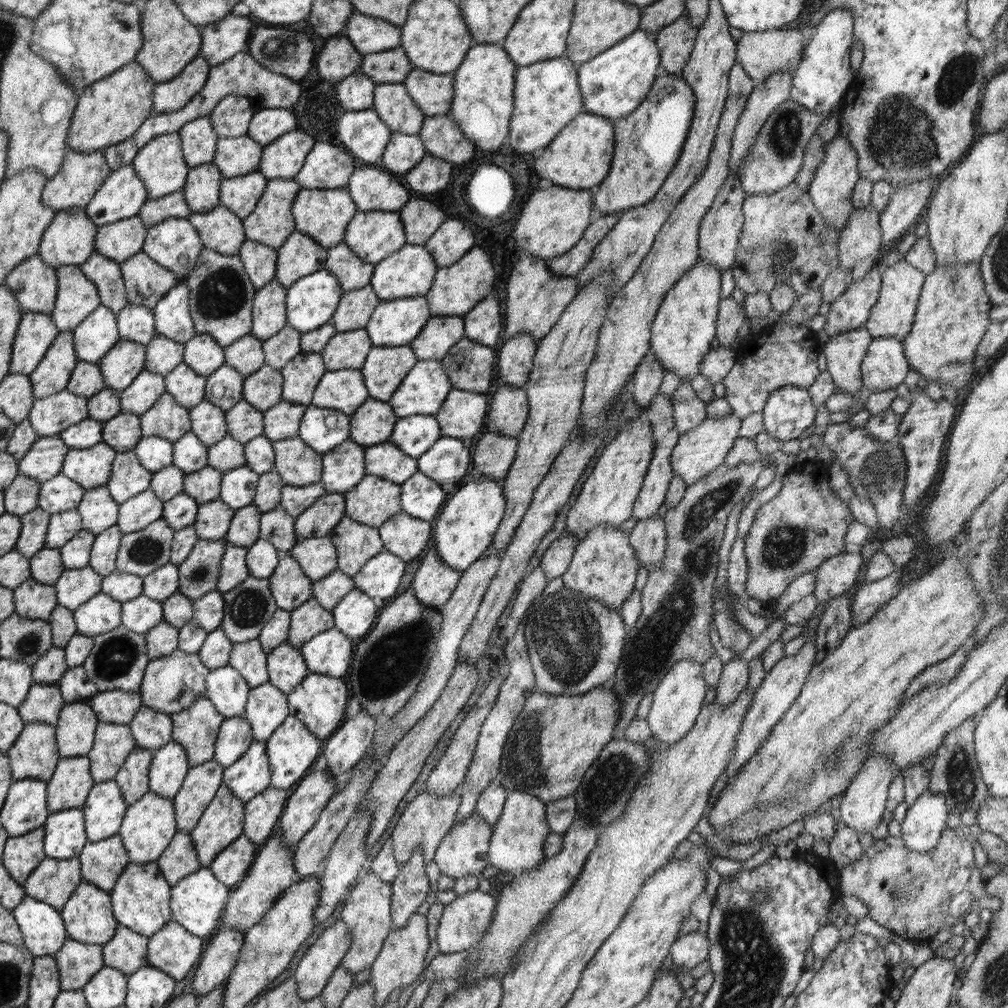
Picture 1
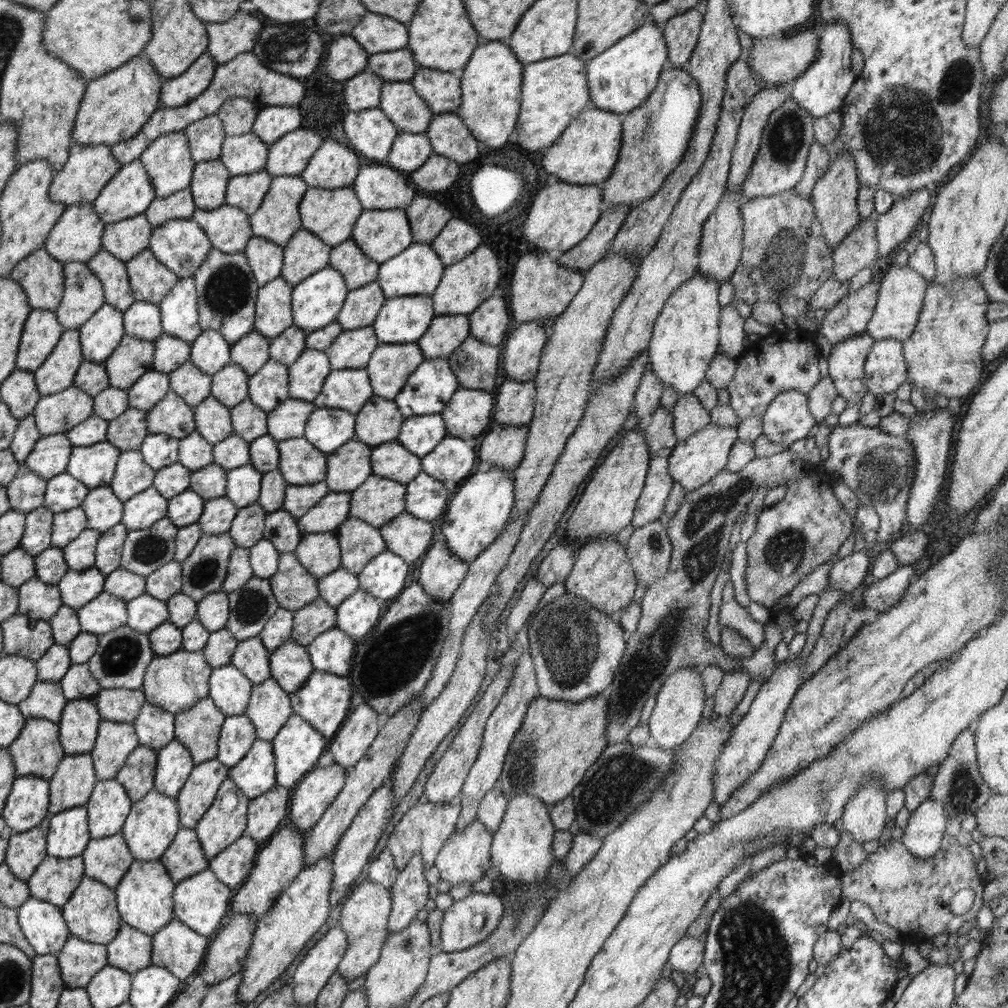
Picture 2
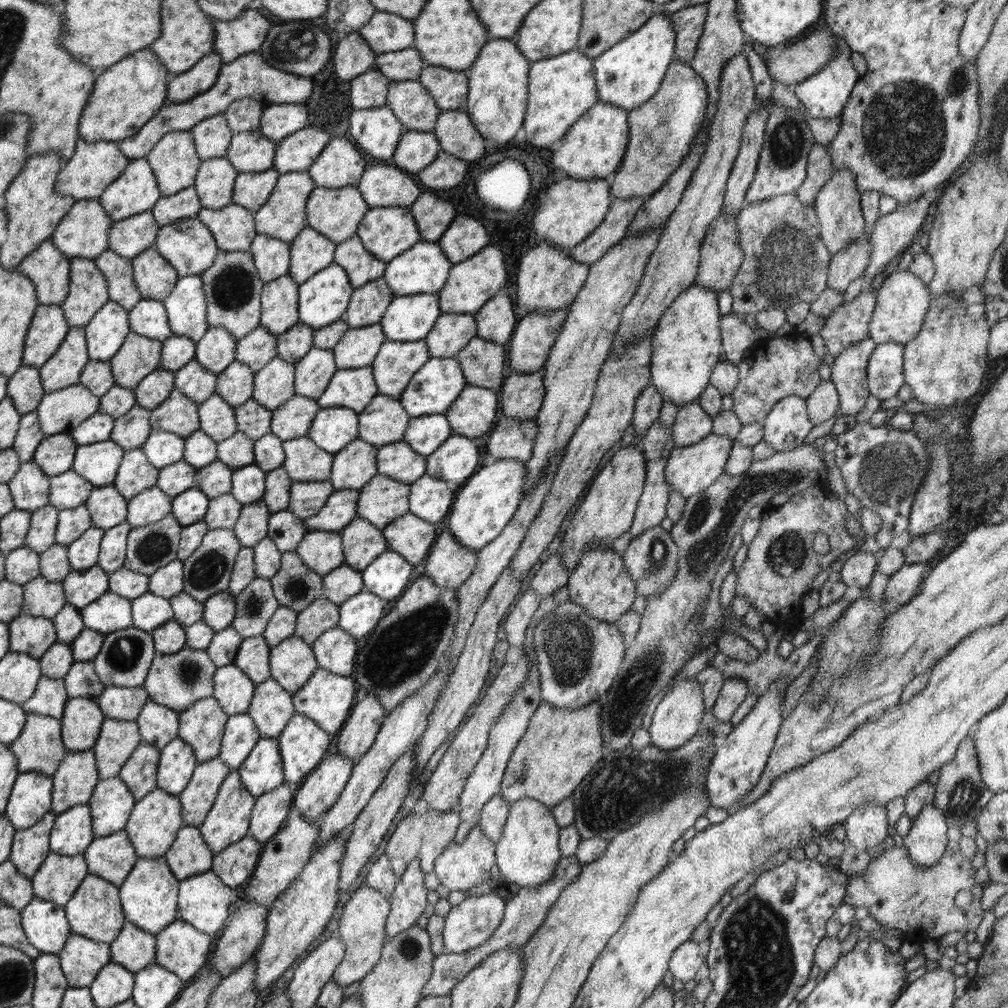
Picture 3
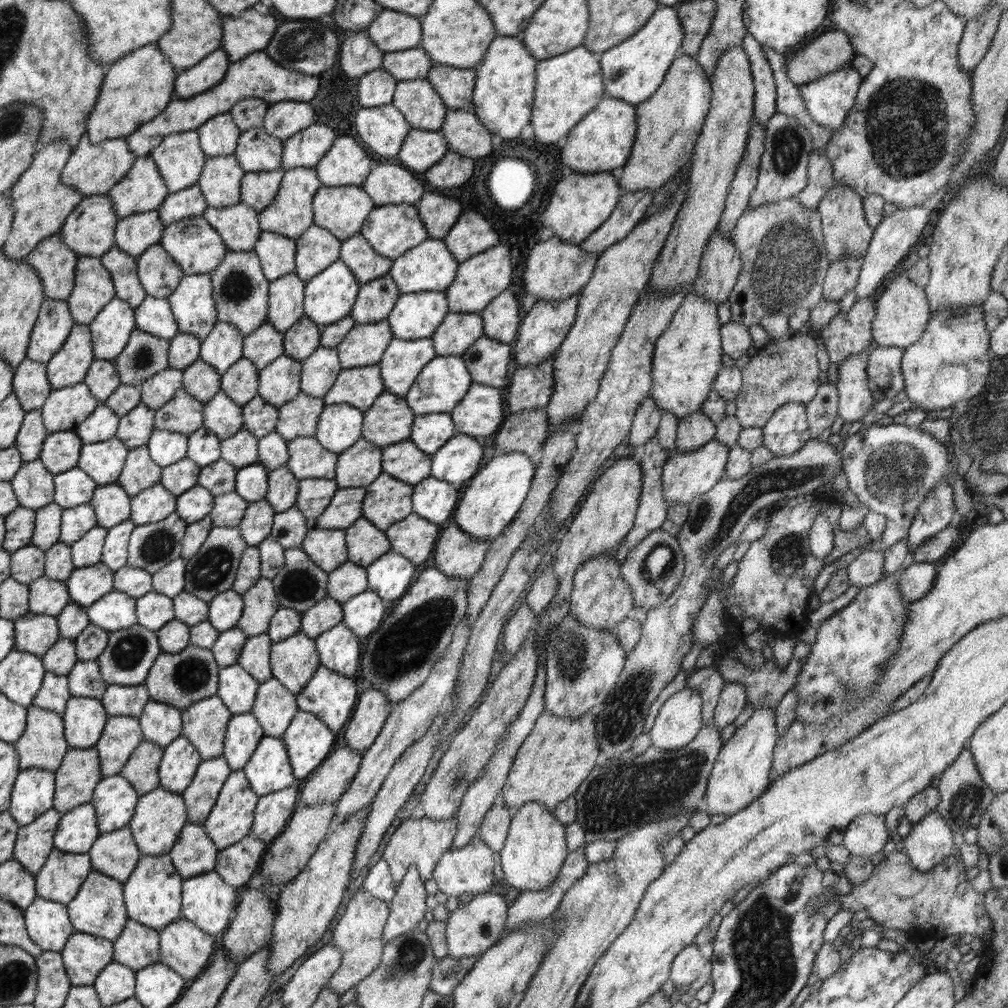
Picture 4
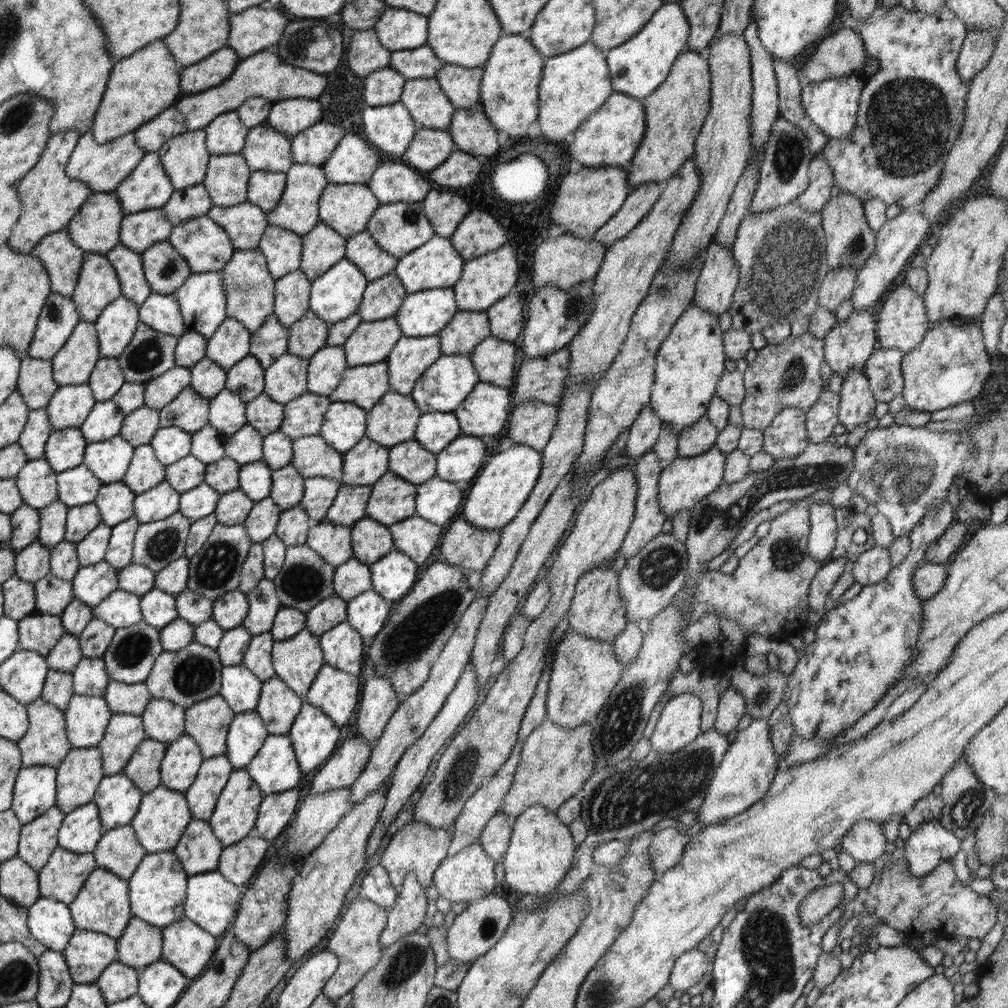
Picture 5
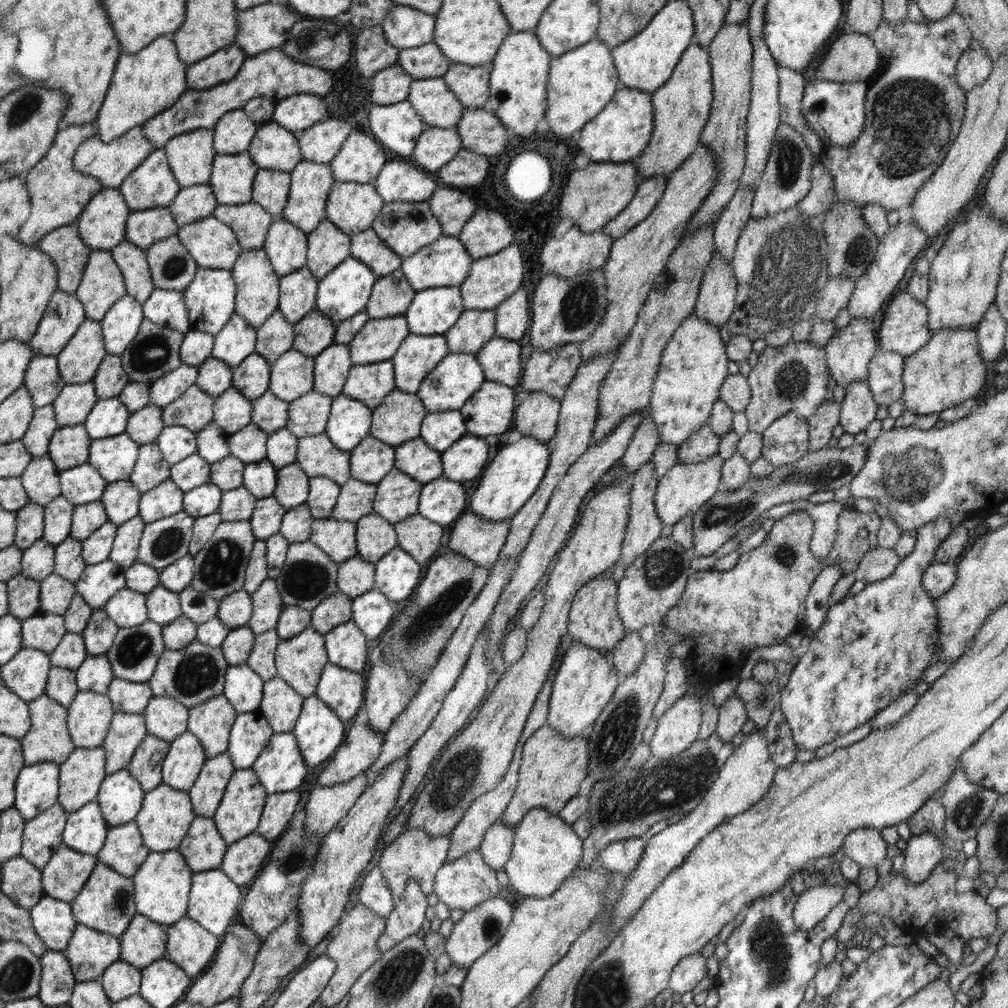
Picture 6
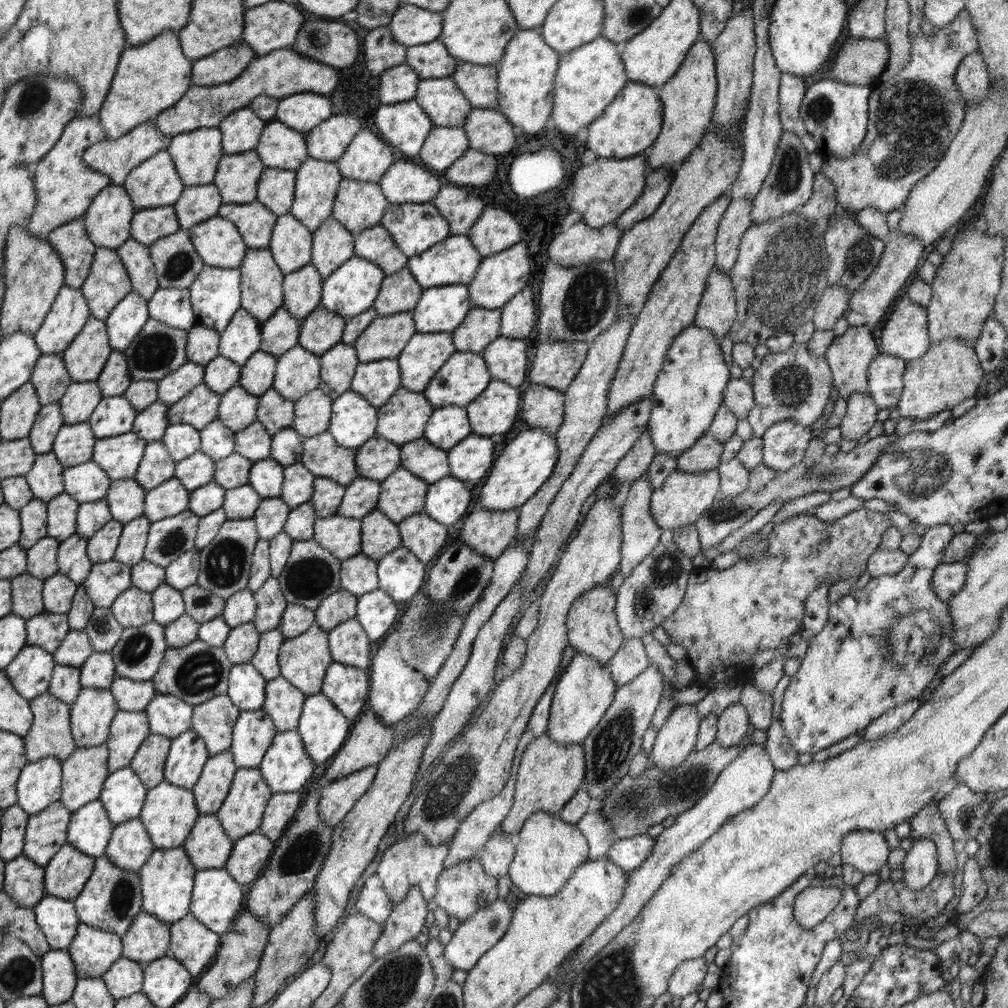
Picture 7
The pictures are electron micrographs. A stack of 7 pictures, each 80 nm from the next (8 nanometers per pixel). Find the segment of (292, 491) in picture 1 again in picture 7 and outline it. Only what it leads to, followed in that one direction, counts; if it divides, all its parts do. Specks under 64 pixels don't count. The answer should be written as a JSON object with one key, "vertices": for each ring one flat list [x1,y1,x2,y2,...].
{"vertices":[[316,477,313,484,311,503,317,518,336,514,345,493,345,486,326,477]]}

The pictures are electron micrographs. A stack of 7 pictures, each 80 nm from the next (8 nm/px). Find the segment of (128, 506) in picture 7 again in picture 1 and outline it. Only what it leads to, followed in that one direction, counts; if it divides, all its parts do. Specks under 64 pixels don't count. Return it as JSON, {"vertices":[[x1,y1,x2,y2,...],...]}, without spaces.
{"vertices":[[105,486,88,489,76,509,81,514,83,529,94,535,117,524,119,504,112,498,110,491]]}

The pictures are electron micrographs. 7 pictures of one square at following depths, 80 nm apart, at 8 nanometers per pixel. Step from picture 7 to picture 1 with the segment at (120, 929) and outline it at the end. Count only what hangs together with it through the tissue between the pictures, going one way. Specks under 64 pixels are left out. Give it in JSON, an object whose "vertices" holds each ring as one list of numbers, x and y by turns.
{"vertices":[[83,880,65,903,60,915,69,938,98,945,103,945,112,938,119,924,114,918,110,894]]}

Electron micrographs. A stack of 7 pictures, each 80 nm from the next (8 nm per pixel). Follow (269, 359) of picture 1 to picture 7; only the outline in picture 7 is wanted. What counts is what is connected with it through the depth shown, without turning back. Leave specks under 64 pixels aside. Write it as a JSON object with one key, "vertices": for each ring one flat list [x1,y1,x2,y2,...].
{"vertices":[[319,305,301,321,298,345,316,355,324,354,341,341,346,320]]}

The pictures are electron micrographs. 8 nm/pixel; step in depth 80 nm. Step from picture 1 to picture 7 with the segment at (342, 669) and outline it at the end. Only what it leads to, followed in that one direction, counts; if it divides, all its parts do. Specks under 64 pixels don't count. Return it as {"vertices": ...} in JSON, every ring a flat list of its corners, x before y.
{"vertices":[[355,617,341,622,328,633,332,661,345,666,368,670,372,644]]}

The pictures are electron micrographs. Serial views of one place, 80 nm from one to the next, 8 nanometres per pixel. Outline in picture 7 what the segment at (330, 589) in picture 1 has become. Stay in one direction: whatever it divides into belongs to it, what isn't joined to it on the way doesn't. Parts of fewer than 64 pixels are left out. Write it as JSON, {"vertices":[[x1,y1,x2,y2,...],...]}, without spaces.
{"vertices":[[362,552,341,561,340,586,358,597,378,589,377,561]]}

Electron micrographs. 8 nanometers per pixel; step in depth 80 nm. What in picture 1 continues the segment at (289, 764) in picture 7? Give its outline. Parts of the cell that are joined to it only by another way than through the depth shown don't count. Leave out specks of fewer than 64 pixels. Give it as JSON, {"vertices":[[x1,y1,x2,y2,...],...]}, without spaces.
{"vertices":[[253,740,237,762,224,770,223,784,244,803,270,787,272,771,265,746,266,741]]}

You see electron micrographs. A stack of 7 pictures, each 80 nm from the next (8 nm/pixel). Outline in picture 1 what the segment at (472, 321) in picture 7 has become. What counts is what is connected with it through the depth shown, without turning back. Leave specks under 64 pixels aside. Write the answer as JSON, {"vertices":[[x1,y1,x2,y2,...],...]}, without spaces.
{"vertices":[[430,315,420,334,409,345,418,360,440,361,464,336,462,316]]}

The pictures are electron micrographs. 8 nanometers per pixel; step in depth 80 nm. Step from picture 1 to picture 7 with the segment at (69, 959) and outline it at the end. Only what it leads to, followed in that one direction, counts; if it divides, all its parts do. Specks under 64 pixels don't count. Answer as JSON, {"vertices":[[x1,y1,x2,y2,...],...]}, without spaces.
{"vertices":[[80,923,67,951,78,978,101,977,122,954,122,937]]}

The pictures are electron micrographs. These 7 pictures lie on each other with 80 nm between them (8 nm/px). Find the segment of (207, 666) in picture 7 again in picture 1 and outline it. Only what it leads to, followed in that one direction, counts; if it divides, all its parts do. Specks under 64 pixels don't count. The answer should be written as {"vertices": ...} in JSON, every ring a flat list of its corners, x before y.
{"vertices":[[174,650,169,656,159,657,149,662,138,691,140,699,146,707,170,716,188,710,198,698,206,696,206,678,210,671,200,661,199,654]]}

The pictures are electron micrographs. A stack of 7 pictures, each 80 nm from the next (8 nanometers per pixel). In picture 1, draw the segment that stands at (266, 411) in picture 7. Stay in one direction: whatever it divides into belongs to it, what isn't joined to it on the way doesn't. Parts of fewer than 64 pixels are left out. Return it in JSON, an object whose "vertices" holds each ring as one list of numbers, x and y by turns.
{"vertices":[[244,399,225,411,228,436,246,444,254,437,264,434,263,411,256,410]]}

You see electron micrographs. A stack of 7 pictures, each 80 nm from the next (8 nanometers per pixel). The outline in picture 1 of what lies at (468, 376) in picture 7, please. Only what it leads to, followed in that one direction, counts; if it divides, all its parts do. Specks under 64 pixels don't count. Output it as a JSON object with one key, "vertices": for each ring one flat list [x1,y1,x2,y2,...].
{"vertices":[[418,360,387,403,399,418,435,415,452,387,441,361]]}

